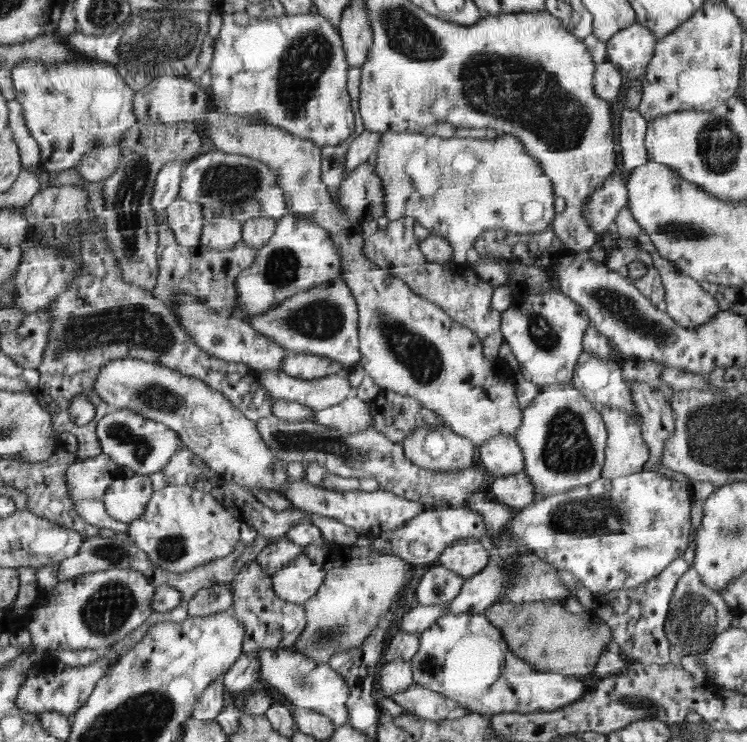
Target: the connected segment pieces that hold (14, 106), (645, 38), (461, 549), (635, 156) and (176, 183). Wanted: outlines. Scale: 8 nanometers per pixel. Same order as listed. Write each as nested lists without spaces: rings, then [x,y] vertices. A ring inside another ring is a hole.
[[[16,99],[9,101],[10,129],[17,145],[19,145],[22,164],[24,168],[31,168],[33,165],[41,164],[42,150],[36,138],[33,138],[31,130],[25,124],[25,110]]]
[[[636,22],[607,42],[608,59],[621,69],[626,82],[643,79],[658,39],[652,30]]]
[[[461,539],[447,548],[437,563],[468,579],[489,564],[489,552],[476,539]]]
[[[638,109],[621,110],[620,132],[622,166],[626,173],[649,162],[646,136],[648,119]]]
[[[183,160],[169,161],[162,166],[161,172],[156,177],[155,192],[151,198],[151,205],[158,213],[160,225],[166,223],[166,211],[169,205],[173,204],[179,196],[181,190],[181,178],[186,164]]]

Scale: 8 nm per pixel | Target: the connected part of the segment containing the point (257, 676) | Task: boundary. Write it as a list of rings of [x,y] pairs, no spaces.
[[[259,650],[244,652],[222,679],[229,692],[239,693],[253,688],[253,684],[262,679]]]

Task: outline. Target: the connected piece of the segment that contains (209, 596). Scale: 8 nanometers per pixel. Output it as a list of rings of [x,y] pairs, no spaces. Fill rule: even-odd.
[[[217,585],[201,589],[188,603],[188,615],[207,616],[231,610],[233,606],[233,585]]]

